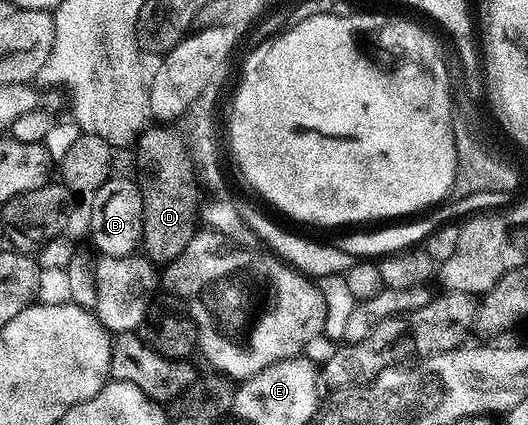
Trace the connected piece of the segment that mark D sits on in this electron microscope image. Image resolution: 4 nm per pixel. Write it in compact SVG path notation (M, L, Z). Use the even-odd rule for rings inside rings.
M163 123L154 127L144 129L134 142L134 176L137 178L143 200L142 250L149 261L166 265L181 255L183 249L188 246L189 239L195 237L195 220L199 221L201 217L201 185L197 180L196 167L190 161L185 143L176 130Z

